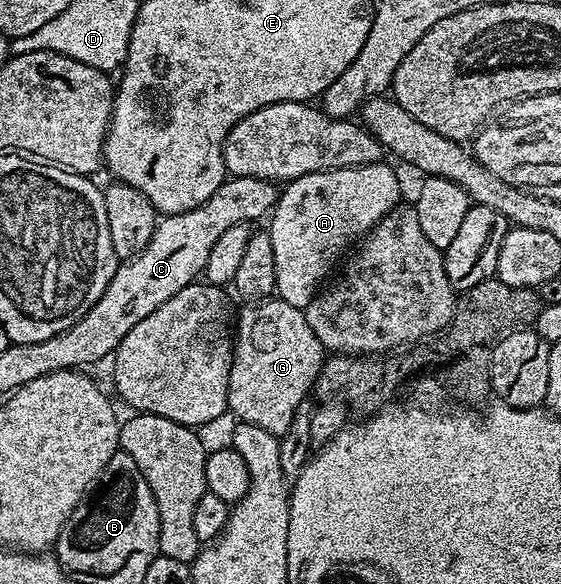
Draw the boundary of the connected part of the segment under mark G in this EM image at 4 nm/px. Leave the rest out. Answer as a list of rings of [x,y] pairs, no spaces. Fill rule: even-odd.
[[[272,297],[256,307],[257,315],[254,316],[253,322],[249,318],[236,319],[235,322],[235,341],[233,343],[233,363],[230,370],[230,384],[229,384],[229,402],[228,409],[231,411],[234,418],[238,422],[246,422],[247,424],[259,424],[259,428],[264,428],[267,432],[276,434],[278,436],[285,434],[287,428],[291,424],[291,420],[295,416],[295,412],[299,408],[301,402],[306,401],[310,397],[311,391],[317,385],[317,378],[321,375],[321,368],[325,364],[327,351],[322,346],[319,339],[315,336],[315,332],[311,332],[311,324],[307,324],[305,319],[305,311],[295,308],[291,304],[287,304],[282,298]]]

